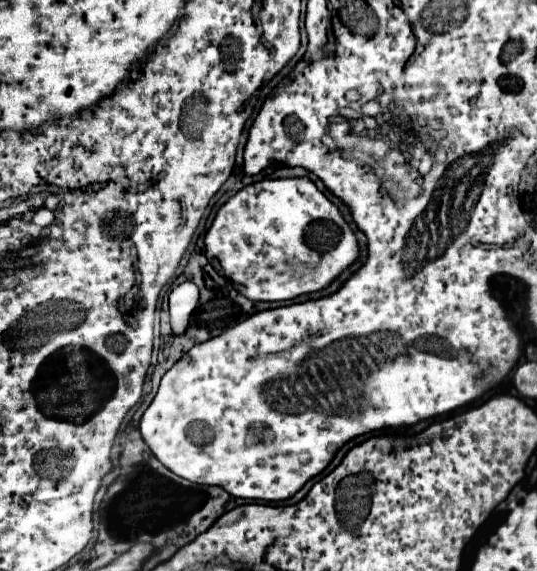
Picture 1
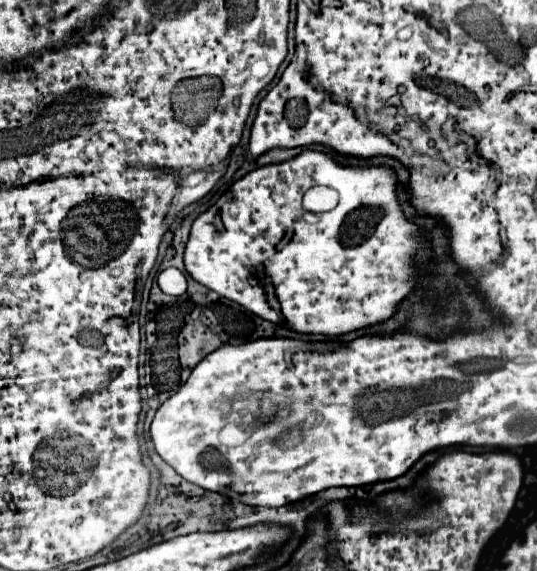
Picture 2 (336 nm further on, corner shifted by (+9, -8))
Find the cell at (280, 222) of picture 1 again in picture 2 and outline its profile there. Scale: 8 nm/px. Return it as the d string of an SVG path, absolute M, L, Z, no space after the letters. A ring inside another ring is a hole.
M302 151L298 157L284 161L284 163L276 163L276 165L266 165L260 169L250 171L246 177L242 177L240 181L236 181L230 191L234 193L232 201L226 201L226 197L222 197L212 209L208 209L206 213L202 213L190 231L190 239L186 243L186 251L184 251L184 265L186 271L190 273L190 277L198 283L202 283L204 287L216 291L218 295L236 301L238 305L244 305L244 309L262 315L262 317L270 317L272 323L284 325L288 329L294 329L298 333L322 333L322 335L342 335L342 333L350 333L356 329L364 329L370 327L374 323L382 323L384 319L388 319L396 305L414 289L414 283L418 279L418 273L414 271L414 257L426 257L428 255L428 247L426 243L418 237L418 227L408 223L402 217L400 205L396 201L396 177L388 167L342 167L338 165L330 155L320 153L320 151ZM314 185L326 185L326 187L334 187L340 193L340 201L338 205L330 211L330 213L322 213L318 223L306 223L302 219L300 207L302 207L302 195L306 193L306 189L314 187Z

